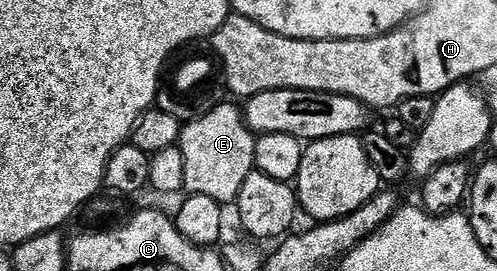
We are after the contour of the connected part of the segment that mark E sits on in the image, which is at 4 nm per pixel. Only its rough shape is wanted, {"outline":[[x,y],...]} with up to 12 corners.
{"outline":[[243,111],[182,127],[186,194],[237,199],[255,173]]}

